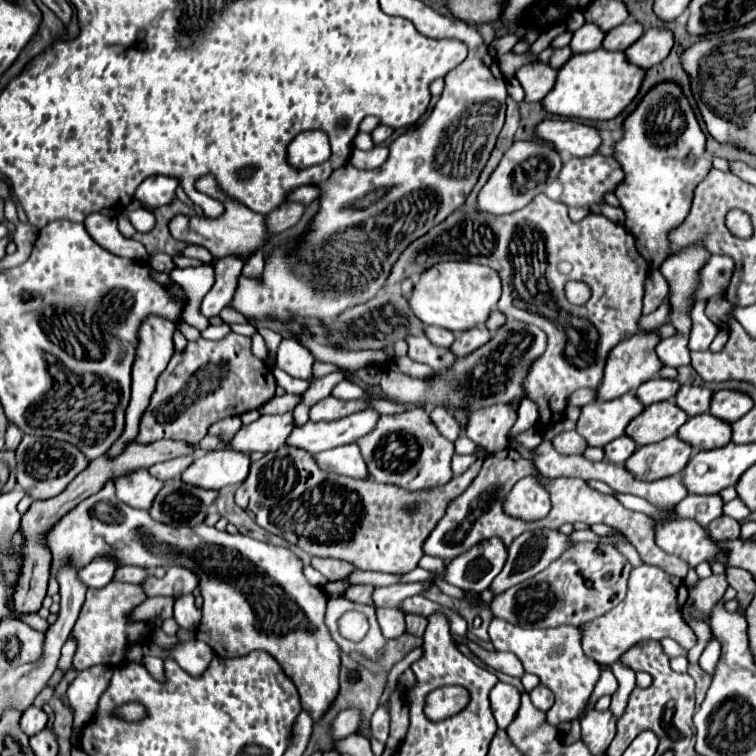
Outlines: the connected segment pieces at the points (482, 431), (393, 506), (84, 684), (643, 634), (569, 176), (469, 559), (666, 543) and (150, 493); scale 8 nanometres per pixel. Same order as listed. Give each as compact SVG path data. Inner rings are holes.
M511 405L485 407L471 415L465 435L489 453L495 453L508 448L509 433L515 421L517 415Z
M279 447L279 451L267 453L263 459L251 463L251 471L247 479L237 487L235 503L245 509L247 513L253 513L257 525L261 525L265 531L279 535L287 539L289 543L301 547L303 551L317 551L317 557L335 557L349 561L357 569L369 567L371 571L381 573L393 573L393 575L405 575L413 571L419 563L423 553L423 543L429 537L429 533L435 529L439 519L445 513L447 501L455 499L463 493L465 487L469 487L473 479L479 474L483 460L476 460L469 469L454 477L443 487L431 487L427 491L407 491L403 487L395 485L383 485L375 479L351 479L337 473L329 473L317 467L315 457L309 451L299 451L299 447ZM409 503L417 503L419 509L409 513L405 507Z
M95 665L89 667L87 671L81 671L67 687L67 697L71 701L71 707L75 709L75 721L73 725L79 729L83 727L95 707L99 697L103 695L103 691L109 687L109 679L113 675L113 669L107 665Z
M641 565L631 571L629 591L625 601L621 601L607 615L593 619L583 629L583 651L587 657L595 659L599 665L613 665L619 657L633 645L641 641L661 641L663 637L675 639L683 649L691 649L697 643L693 629L683 623L681 607L687 601L687 587L683 579L677 579L653 565Z
M591 155L565 161L559 181L563 183L561 201L567 207L591 207L604 203L605 193L613 193L625 173L615 157Z
M499 537L485 539L471 547L467 553L455 557L447 565L445 579L459 589L481 593L491 587L493 579L501 573L505 561L507 545Z
M677 517L677 521L673 523L659 523L655 527L655 541L657 545L671 553L681 557L683 561L687 561L691 567L699 565L699 561L707 561L707 559L717 559L721 563L727 561L725 553L719 551L719 547L715 547L715 543L711 543L705 535L705 529L691 519L683 519Z
M135 469L133 473L119 475L115 479L117 487L117 497L137 509L149 509L155 495L163 487L163 481L155 479L147 469Z

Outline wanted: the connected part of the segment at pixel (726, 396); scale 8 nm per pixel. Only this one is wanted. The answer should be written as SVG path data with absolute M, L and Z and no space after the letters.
M721 389L713 395L711 401L711 415L727 421L727 423L735 423L737 419L741 419L747 411L751 411L753 407L753 399L749 393L743 391L735 391L735 389Z

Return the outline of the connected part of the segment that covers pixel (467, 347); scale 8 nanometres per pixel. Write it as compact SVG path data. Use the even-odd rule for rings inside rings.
M479 325L479 327L473 327L473 329L467 329L467 331L459 333L455 343L451 345L451 351L457 357L463 357L463 355L469 355L471 351L483 347L483 343L487 343L487 339L491 339L489 329L485 325Z

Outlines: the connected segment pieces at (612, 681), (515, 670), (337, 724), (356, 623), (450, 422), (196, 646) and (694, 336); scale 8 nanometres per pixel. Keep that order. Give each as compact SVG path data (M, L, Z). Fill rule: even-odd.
M603 669L603 673L601 673L601 677L599 677L599 681L597 681L597 685L595 685L595 691L593 691L593 695L591 695L591 705L595 705L595 701L601 697L601 695L613 695L615 691L617 691L617 679L615 679L615 675L613 675L613 671L611 669Z
M451 634L452 638L458 645L466 643L471 649L471 653L481 659L489 669L493 671L501 671L505 675L511 675L511 677L523 677L525 669L521 665L521 661L517 659L515 653L505 653L505 651L487 651L483 649L481 645L477 645L475 641L469 640L466 636L461 637L455 634Z
M347 709L333 721L333 735L337 739L347 737L357 729L357 723L359 723L359 711L357 709Z
M349 611L343 615L343 619L339 619L339 631L343 637L351 639L351 641L359 641L365 637L369 629L369 623L367 623L367 617L363 613L357 613L357 611Z
M436 406L429 415L431 415L431 421L437 425L437 429L443 437L447 437L449 441L455 441L459 437L461 425L445 407Z
M187 641L183 645L177 645L171 651L171 657L181 665L183 671L191 673L191 677L199 677L203 673L203 669L209 667L211 659L213 659L213 651L201 643L201 641Z
M697 303L697 307L691 311L691 319L693 319L693 329L689 335L689 349L691 351L709 349L711 341L719 333L719 327L711 319L707 319L707 315L703 311L705 311L705 303Z

